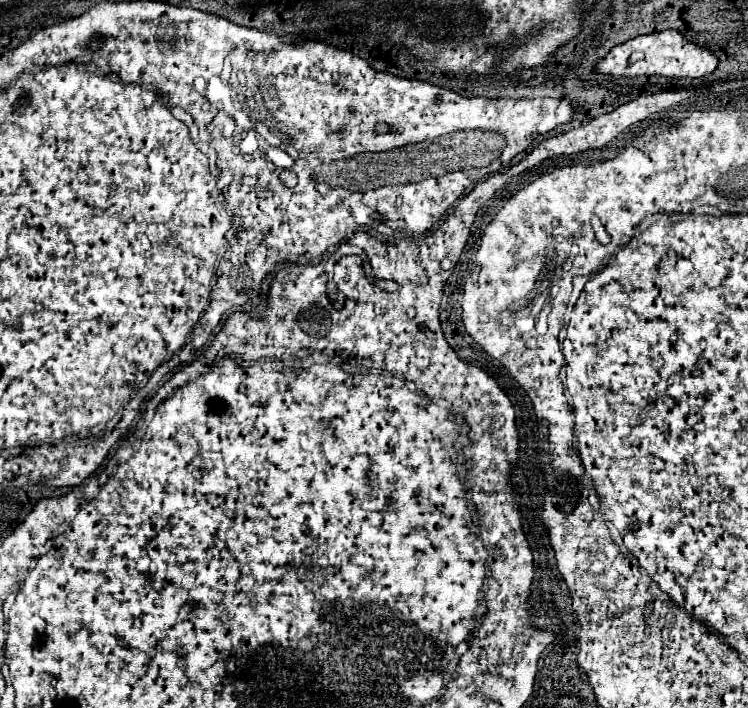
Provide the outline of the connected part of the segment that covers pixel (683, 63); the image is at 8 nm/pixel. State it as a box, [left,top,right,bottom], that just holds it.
[596,31,718,77]

